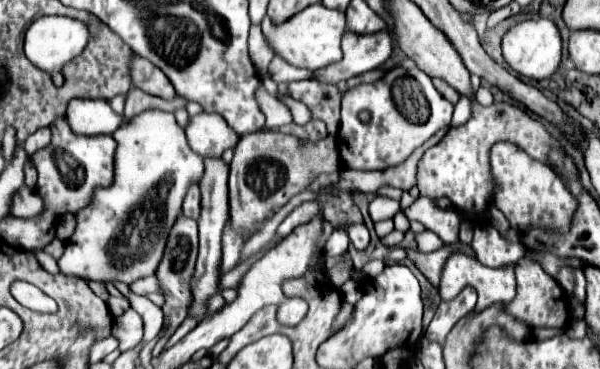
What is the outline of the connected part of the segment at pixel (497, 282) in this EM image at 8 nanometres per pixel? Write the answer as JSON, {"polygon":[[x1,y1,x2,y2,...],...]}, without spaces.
{"polygon":[[459,252,452,254,445,264,439,284,439,296,443,302,453,300,465,286,473,286,477,290,478,301,475,307,476,312,483,308,497,304,497,302,511,302,515,298,515,276,513,276,513,264,507,268,487,268,479,264,475,258,469,258]]}

